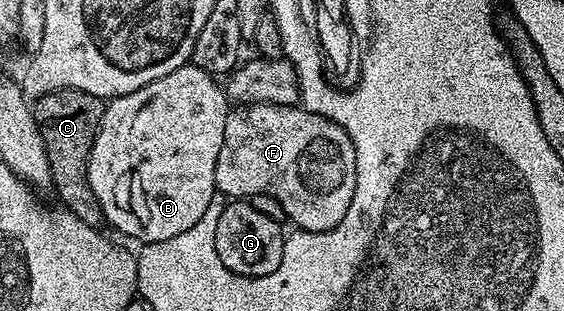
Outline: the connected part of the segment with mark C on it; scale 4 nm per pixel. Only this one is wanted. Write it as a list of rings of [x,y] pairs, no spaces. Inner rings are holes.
[[[54,90],[37,99],[33,108],[40,136],[44,136],[44,152],[48,152],[53,193],[58,193],[58,198],[62,201],[59,203],[81,222],[95,228],[101,227],[106,222],[106,217],[100,208],[100,200],[96,200],[88,184],[88,156],[92,152],[98,125],[106,111],[106,102],[88,92]]]

